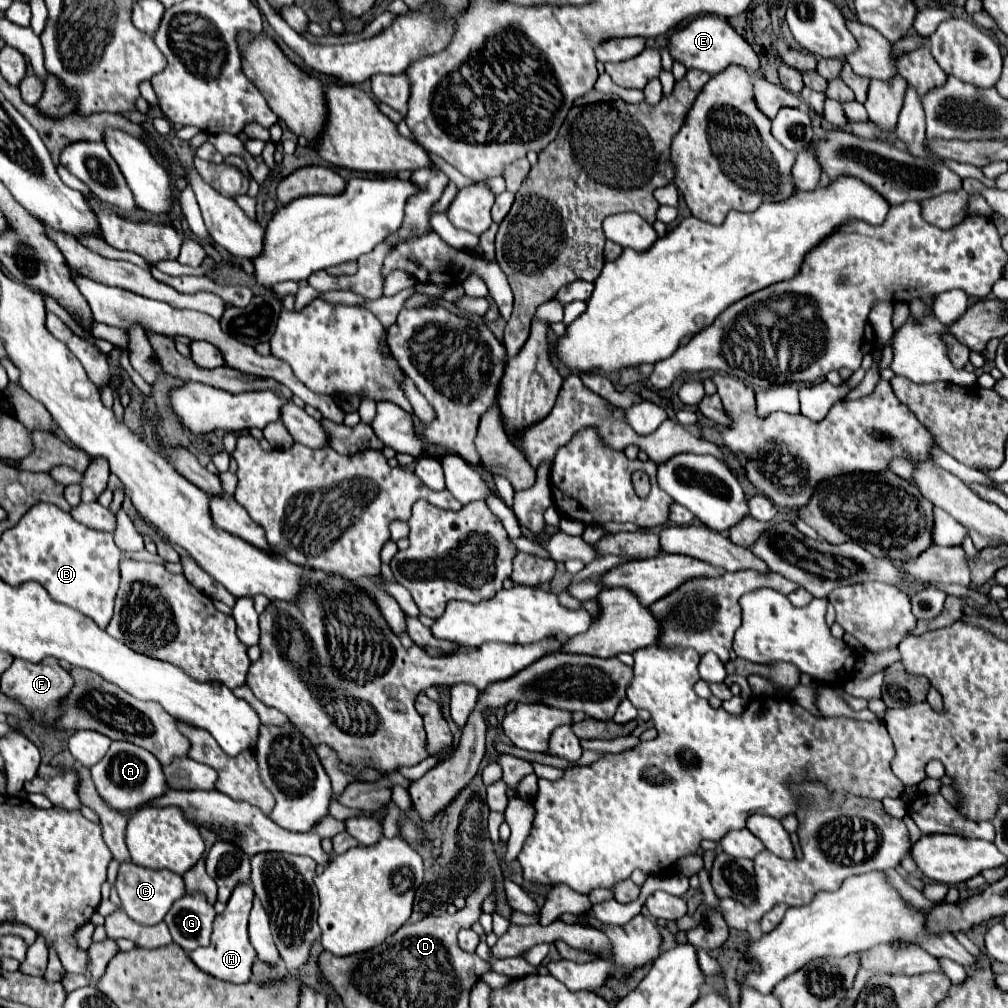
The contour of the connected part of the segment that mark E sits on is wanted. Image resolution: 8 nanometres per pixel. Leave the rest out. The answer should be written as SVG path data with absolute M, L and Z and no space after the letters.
M718 16L694 18L684 28L676 30L668 40L668 52L670 52L672 60L682 62L688 70L696 68L696 70L702 70L708 74L718 74L720 70L724 70L730 64L738 64L738 66L746 68L748 72L754 72L760 68L758 56L752 50L752 46L726 20L722 20Z

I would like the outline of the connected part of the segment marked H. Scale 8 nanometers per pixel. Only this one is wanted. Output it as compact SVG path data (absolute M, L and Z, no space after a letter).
M242 882L234 888L234 892L226 904L226 910L216 916L212 944L208 948L198 948L196 952L190 954L190 958L198 964L198 968L202 968L204 972L208 972L210 976L216 976L220 980L228 980L228 982L236 982L236 984L250 982L252 964L256 960L256 952L248 940L248 930L246 930L248 914L252 910L252 900L254 900L254 892L248 882Z

